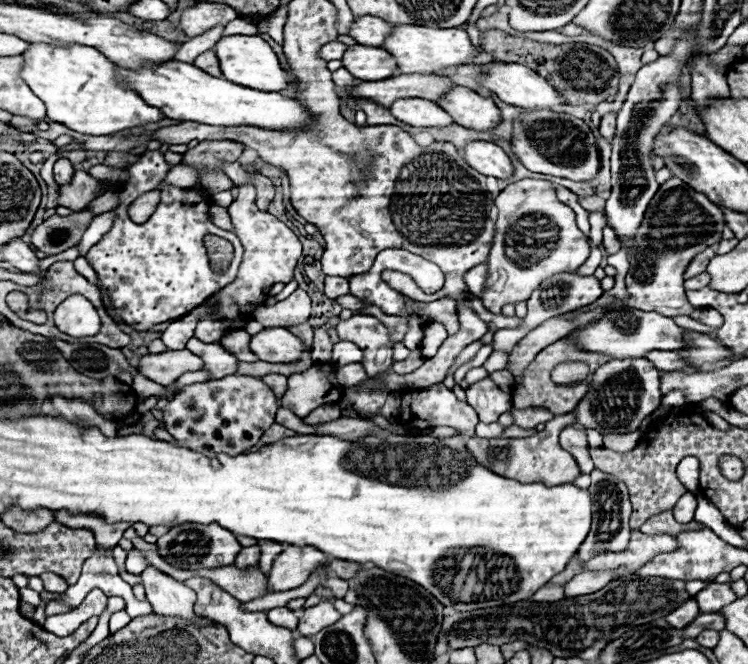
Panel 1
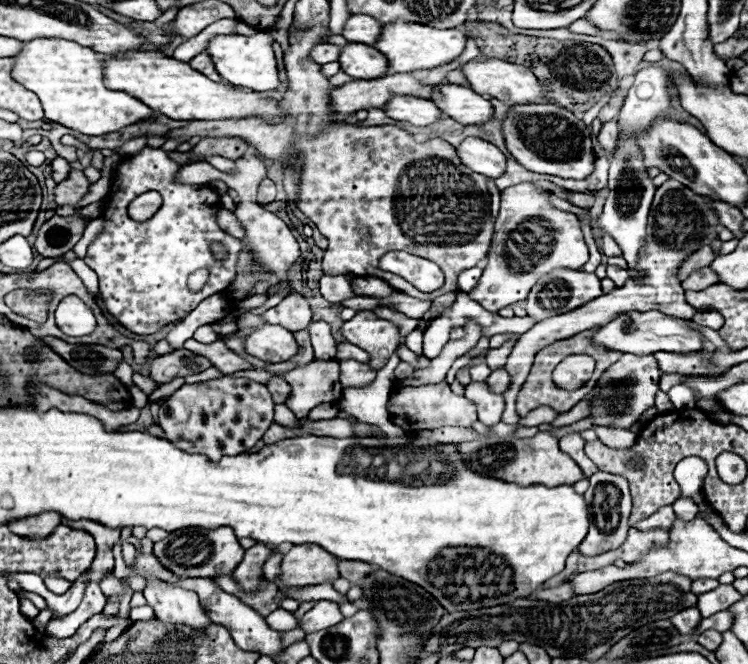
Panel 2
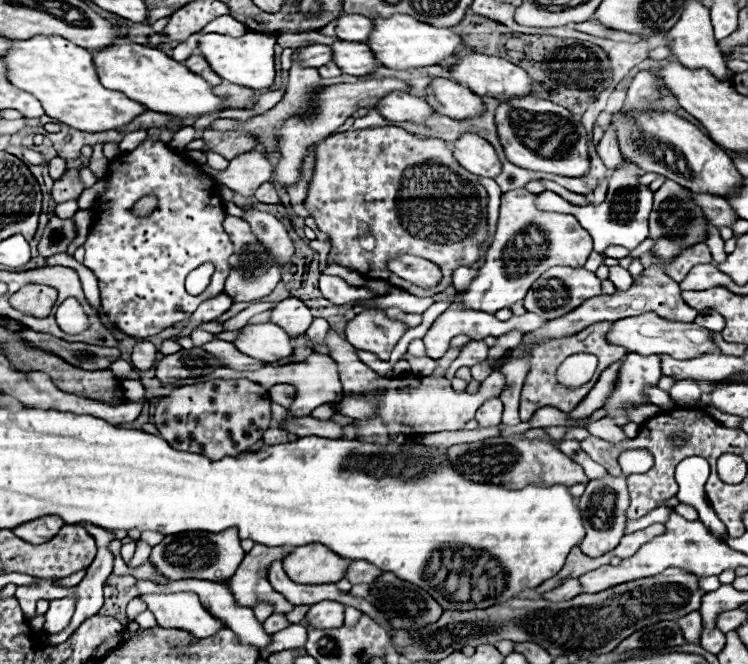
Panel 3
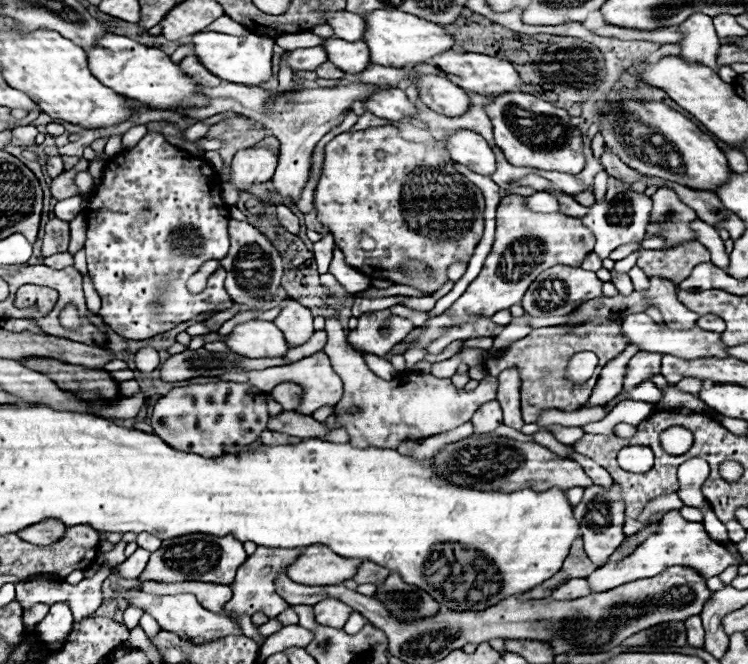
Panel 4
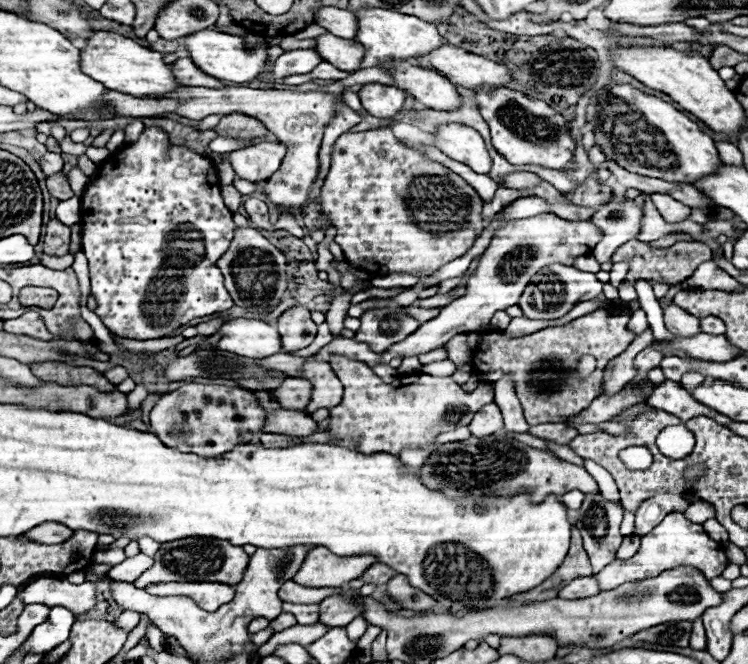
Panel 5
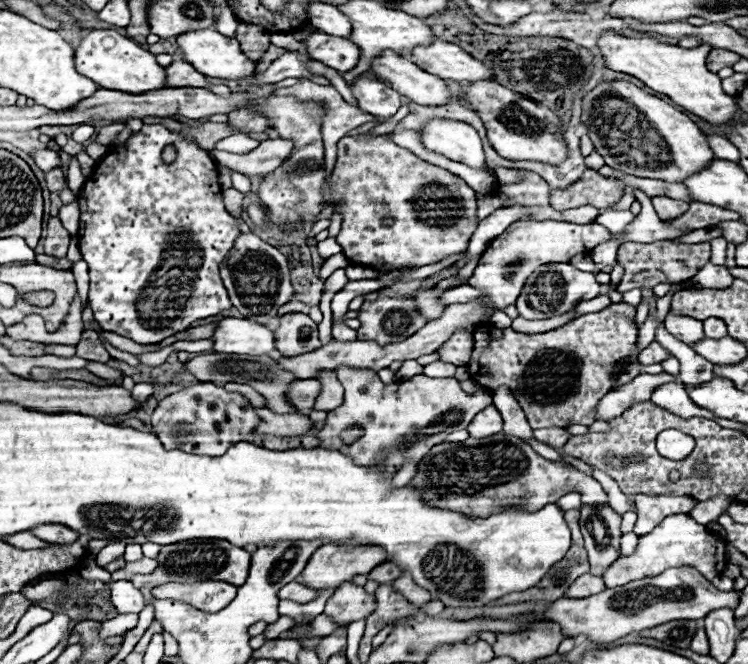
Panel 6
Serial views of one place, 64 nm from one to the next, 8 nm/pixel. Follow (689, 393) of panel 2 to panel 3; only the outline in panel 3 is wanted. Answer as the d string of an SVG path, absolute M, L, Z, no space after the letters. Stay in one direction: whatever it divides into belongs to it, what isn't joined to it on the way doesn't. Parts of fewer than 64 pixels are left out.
M678 380L674 382L674 386L670 388L670 396L682 404L690 404L694 400L700 400L702 390L698 386L698 382L694 380Z

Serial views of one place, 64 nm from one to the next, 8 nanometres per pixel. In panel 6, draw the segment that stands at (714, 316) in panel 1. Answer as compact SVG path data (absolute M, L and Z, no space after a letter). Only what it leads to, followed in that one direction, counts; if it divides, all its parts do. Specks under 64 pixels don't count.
M708 318L704 320L704 334L706 338L724 338L726 332L726 324L720 318Z

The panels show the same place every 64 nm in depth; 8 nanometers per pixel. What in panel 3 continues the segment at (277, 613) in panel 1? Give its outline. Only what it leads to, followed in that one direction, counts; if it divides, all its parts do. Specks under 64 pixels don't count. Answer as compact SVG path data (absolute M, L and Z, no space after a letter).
M272 614L262 626L264 626L264 630L266 630L268 634L274 634L274 632L290 626L290 622L284 618L284 614Z

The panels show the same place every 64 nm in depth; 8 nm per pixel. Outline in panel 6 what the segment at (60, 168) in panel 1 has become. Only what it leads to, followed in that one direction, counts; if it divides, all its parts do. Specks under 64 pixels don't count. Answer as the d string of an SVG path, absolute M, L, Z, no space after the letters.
M48 148L32 152L32 158L34 158L34 162L38 164L38 168L40 168L42 172L48 172L48 170L52 170L52 168L60 166L58 152L54 152L54 150L48 150Z

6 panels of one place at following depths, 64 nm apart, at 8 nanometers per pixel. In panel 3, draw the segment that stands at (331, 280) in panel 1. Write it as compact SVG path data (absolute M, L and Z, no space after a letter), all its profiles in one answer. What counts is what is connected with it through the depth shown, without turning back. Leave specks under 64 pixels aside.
M328 274L320 276L320 290L326 300L330 300L332 304L338 304L338 306L346 304L346 302L354 302L354 300L372 300L372 298L380 296L368 288L352 288L342 278L328 276Z

